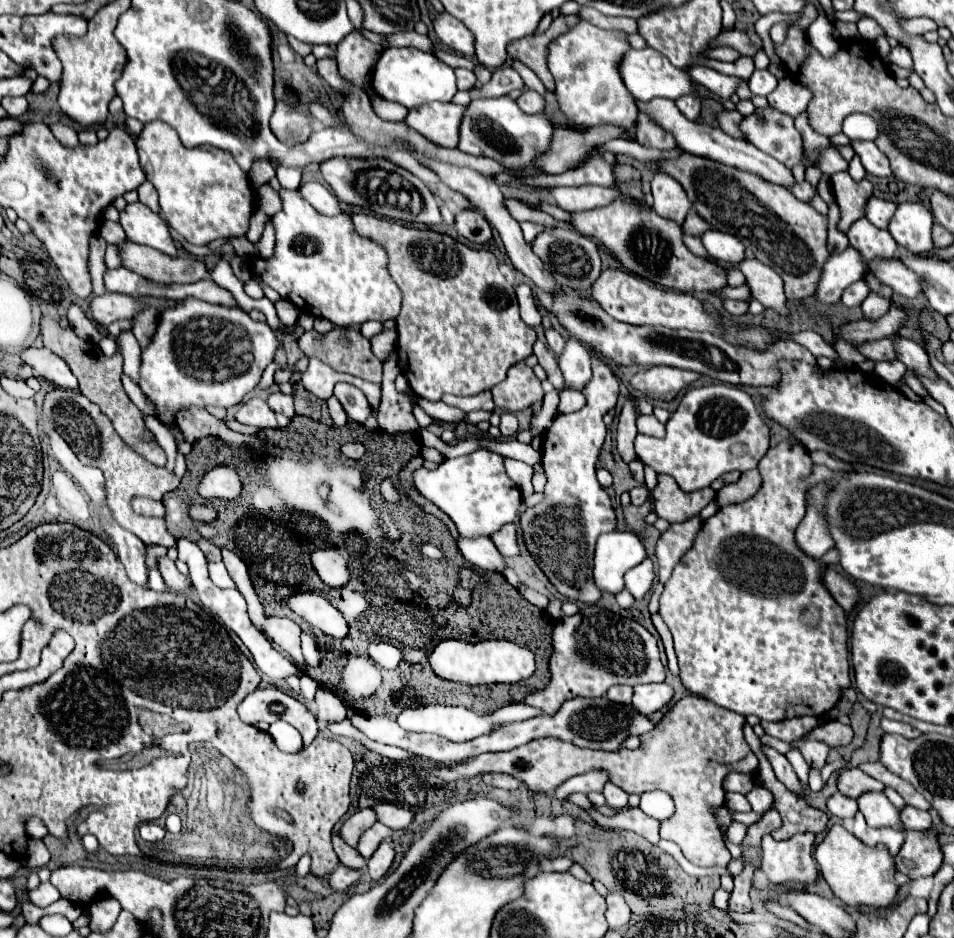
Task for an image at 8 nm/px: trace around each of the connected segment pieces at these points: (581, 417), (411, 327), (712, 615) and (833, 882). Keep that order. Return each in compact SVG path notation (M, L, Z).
M592 380L581 392L586 397L584 408L556 416L552 428L544 436L542 466L548 476L546 498L522 514L522 530L532 558L556 590L570 600L596 604L602 592L592 580L594 544L600 534L616 528L616 514L604 488L592 482Z
M352 214L352 222L360 236L370 238L386 248L390 258L390 276L402 290L402 312L396 318L398 364L416 396L430 402L438 402L444 394L476 396L478 392L500 384L510 366L526 360L532 354L536 332L522 322L514 288L498 270L498 262L492 252L474 250L450 236L442 236L432 230L406 228L372 214Z
M794 438L784 440L780 444L776 444L774 448L770 448L765 456L758 464L758 472L762 476L762 484L758 488L758 492L740 502L740 504L730 504L726 508L720 508L712 518L708 518L698 536L694 546L682 556L680 564L674 568L670 580L664 586L664 592L660 596L660 616L664 618L664 622L668 624L672 636L674 636L674 650L678 656L678 666L680 666L680 682L686 690L690 690L690 694L694 696L702 696L710 702L714 702L720 708L744 714L744 716L758 716L760 720L766 722L780 722L780 720L790 720L796 716L816 716L816 718L824 718L840 700L840 694L850 688L850 664L848 664L848 648L846 648L846 628L844 628L844 610L840 608L840 604L836 604L836 600L830 596L830 592L824 588L822 580L820 580L820 572L822 572L822 564L806 554L802 554L794 542L794 532L796 526L800 524L800 520L804 518L804 482L802 478L806 478L812 470L812 460L808 456L808 450Z
M834 824L826 838L816 846L816 862L822 878L830 884L836 898L854 908L886 908L892 904L898 892L896 882L896 866L894 856L884 846L866 846L852 832L848 832L842 824Z

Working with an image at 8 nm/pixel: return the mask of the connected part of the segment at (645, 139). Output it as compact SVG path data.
M640 114L638 116L638 132L636 132L636 140L640 146L650 146L650 148L658 148L658 150L672 150L676 146L674 136L664 132L662 128L658 128L648 116Z

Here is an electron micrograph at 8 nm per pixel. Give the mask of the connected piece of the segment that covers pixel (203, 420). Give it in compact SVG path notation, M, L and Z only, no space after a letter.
M186 408L184 412L176 412L176 422L182 428L188 442L194 442L212 434L232 444L246 444L252 450L260 450L260 446L264 446L256 436L244 436L244 434L228 430L222 420L214 418L202 408Z

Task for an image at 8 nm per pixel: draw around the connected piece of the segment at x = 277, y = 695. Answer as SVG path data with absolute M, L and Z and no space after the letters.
M258 688L256 692L248 694L238 706L238 714L246 724L272 724L276 720L284 720L302 734L304 746L308 746L318 734L316 718L308 712L308 708L276 688Z

